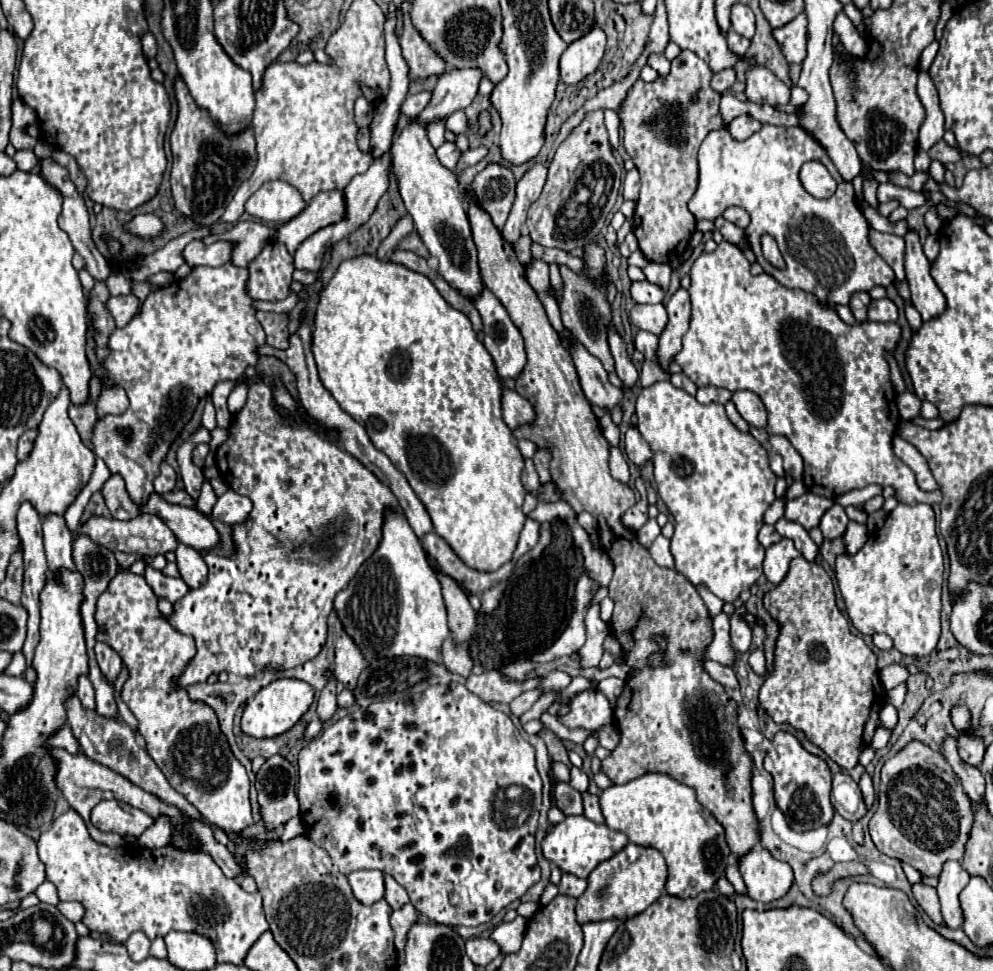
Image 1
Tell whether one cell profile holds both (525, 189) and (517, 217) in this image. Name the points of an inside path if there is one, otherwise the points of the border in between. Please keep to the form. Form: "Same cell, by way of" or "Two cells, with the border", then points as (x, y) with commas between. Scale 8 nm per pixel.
Same cell, by way of (520, 203)

